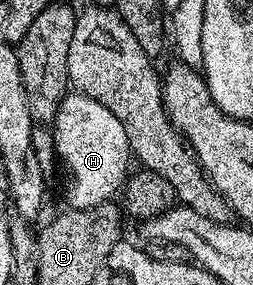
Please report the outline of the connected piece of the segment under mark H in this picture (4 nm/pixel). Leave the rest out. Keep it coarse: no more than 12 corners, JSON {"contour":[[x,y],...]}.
{"contour":[[80,91],[52,131],[70,208],[123,191],[132,153],[120,118]]}

